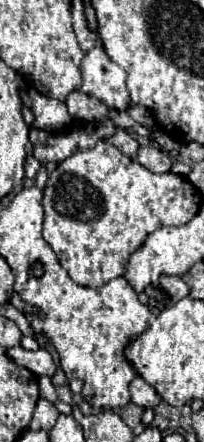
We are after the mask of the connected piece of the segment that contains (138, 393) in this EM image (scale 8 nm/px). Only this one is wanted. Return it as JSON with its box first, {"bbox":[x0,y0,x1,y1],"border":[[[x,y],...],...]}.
{"bbox":[130,376,160,408],"border":[[[136,376],[132,382],[130,382],[130,394],[132,394],[132,402],[136,406],[142,406],[142,408],[150,408],[150,406],[156,406],[160,404],[160,396],[156,394],[156,390],[146,384],[140,376]]]}

